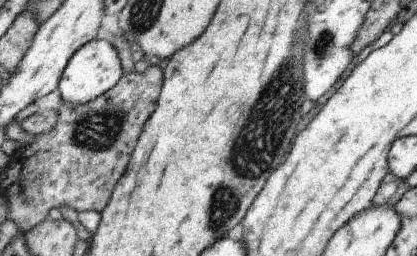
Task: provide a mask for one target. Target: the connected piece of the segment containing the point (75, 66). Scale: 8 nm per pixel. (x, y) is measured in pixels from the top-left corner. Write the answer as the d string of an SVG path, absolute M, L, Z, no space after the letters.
M100 38L86 44L73 55L60 78L58 91L66 104L83 106L108 93L123 75L118 46L113 47L108 40Z

